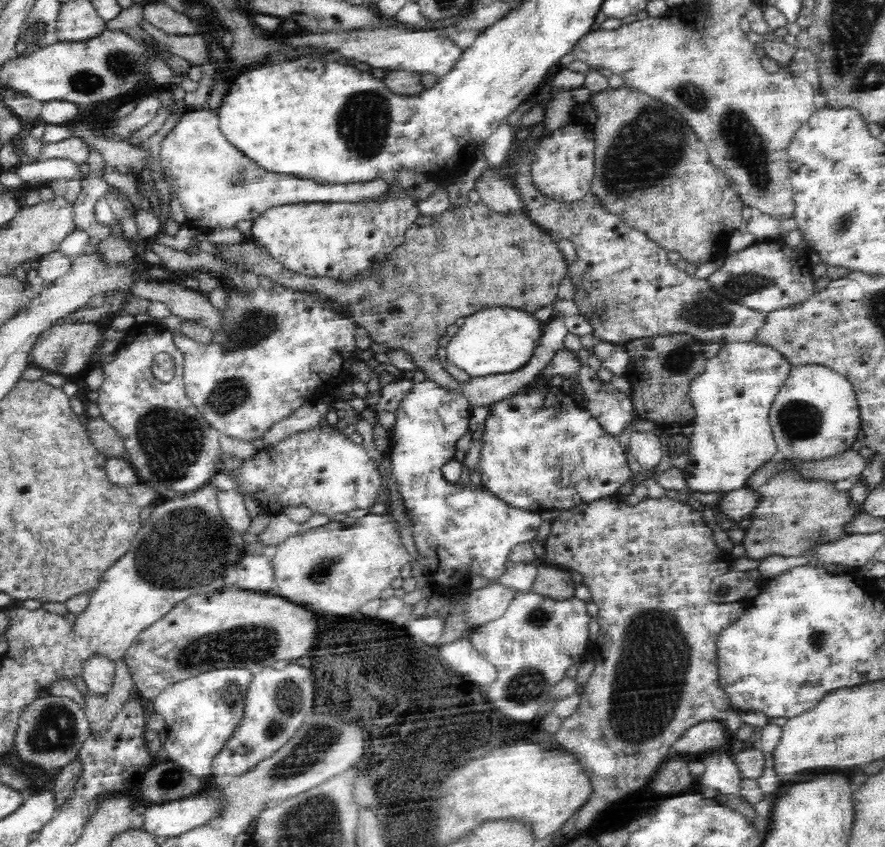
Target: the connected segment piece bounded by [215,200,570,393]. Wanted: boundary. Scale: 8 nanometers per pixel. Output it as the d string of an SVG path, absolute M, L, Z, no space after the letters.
M468 200L465 201L464 204L458 205L452 204L448 210L444 210L444 212L441 212L440 214L436 214L436 216L418 216L418 218L412 223L412 226L406 230L404 234L404 244L400 244L400 246L396 248L395 252L392 252L388 257L386 257L384 262L374 265L372 269L365 270L364 273L358 274L352 281L336 281L336 278L328 276L308 277L308 274L290 272L288 269L284 269L284 267L276 261L276 258L268 255L263 246L260 246L252 241L226 245L220 254L216 254L215 258L216 261L224 261L224 263L240 263L240 265L244 265L242 266L242 270L238 270L238 273L244 273L247 271L252 272L256 275L256 277L259 277L261 281L272 281L272 283L283 285L288 289L303 289L307 292L316 292L322 295L326 294L326 297L330 299L334 298L335 302L340 302L344 308L348 308L348 310L352 312L352 317L350 317L350 319L354 318L356 325L359 325L368 331L372 342L380 343L390 349L406 351L406 353L414 359L417 369L425 373L426 378L433 380L436 384L439 384L442 387L458 391L459 393L462 392L461 383L447 373L447 370L443 367L443 362L441 362L436 355L436 350L439 348L438 341L444 336L447 327L455 323L458 318L466 318L471 316L474 312L478 312L478 310L488 308L489 306L519 308L524 312L533 313L539 308L553 305L558 300L557 295L560 284L563 279L569 276L570 270L570 268L568 268L568 262L564 261L564 256L560 253L559 243L552 235L552 232L548 232L546 230L542 232L538 226L534 226L534 222L530 222L530 218L526 218L524 214L520 214L520 210L512 213L496 212L494 209L490 209L481 200Z

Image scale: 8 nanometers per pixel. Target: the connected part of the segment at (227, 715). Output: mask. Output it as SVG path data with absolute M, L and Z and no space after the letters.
M214 668L208 672L198 672L188 680L177 681L164 688L150 703L150 710L165 718L167 740L163 748L168 753L168 760L184 768L190 775L208 779L211 776L212 759L215 759L224 744L234 736L234 732L243 719L245 698L250 681L253 679L250 668Z

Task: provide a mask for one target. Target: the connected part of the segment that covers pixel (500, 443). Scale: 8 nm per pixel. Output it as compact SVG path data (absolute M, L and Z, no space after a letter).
M534 379L518 395L492 405L484 421L481 441L477 467L483 488L514 508L533 510L546 516L576 504L616 497L631 472L618 437L608 435L596 418L565 392L557 392L549 380L544 383Z

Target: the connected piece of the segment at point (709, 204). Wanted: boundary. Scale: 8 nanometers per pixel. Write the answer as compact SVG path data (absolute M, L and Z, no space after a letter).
M625 85L615 89L608 88L605 91L591 93L588 101L592 103L598 115L598 120L592 124L595 138L595 174L590 191L594 196L599 196L599 199L602 200L603 208L607 208L608 212L620 212L619 216L624 216L624 220L628 220L628 224L632 224L633 228L644 228L643 231L648 232L648 236L652 236L652 240L656 241L660 248L666 248L668 254L673 257L684 258L687 263L696 264L696 266L718 261L721 256L725 255L724 248L729 237L736 229L739 229L740 224L743 222L742 208L744 208L745 204L736 195L732 185L728 183L723 169L718 169L713 162L710 162L708 148L704 144L700 144L698 136L692 132L687 120L669 104Z

